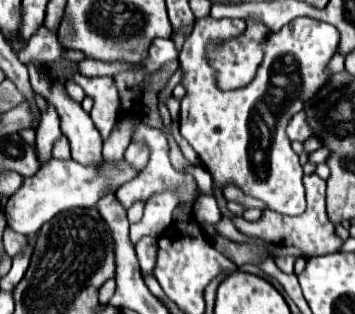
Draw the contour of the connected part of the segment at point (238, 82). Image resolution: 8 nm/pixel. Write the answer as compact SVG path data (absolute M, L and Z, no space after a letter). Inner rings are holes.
M246 20L244 34L240 34L238 38L232 38L228 42L216 42L206 48L206 58L216 72L216 86L220 90L244 88L254 80L256 68L262 64L262 58L264 58L264 42L268 40L268 36L270 36L268 26L264 26L258 20Z

